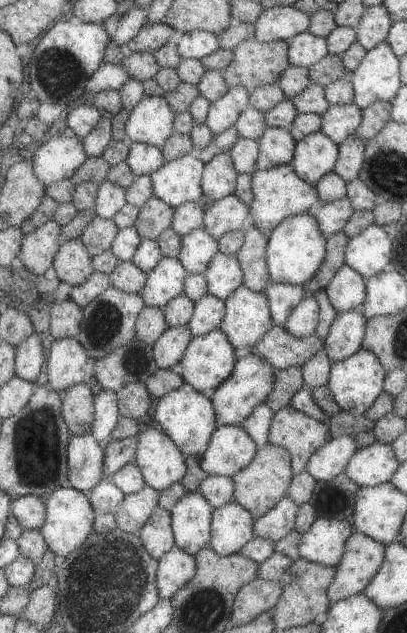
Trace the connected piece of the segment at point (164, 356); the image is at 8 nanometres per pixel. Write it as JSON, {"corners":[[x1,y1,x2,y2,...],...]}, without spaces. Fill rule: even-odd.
{"corners":[[187,325,167,327,151,345,154,363,160,369,172,369,190,343,192,334]]}

